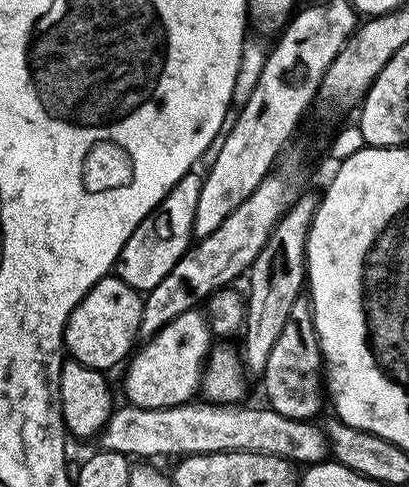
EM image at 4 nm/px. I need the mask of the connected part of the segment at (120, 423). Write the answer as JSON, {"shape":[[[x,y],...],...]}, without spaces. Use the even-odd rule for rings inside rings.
{"shape":[[[192,400],[181,406],[170,406],[169,408],[161,408],[160,410],[146,410],[140,406],[132,406],[130,404],[123,404],[123,407],[112,409],[111,419],[107,422],[107,427],[104,428],[103,433],[98,435],[97,442],[98,445],[105,450],[112,450],[118,454],[125,454],[128,456],[134,456],[136,454],[136,459],[139,460],[159,460],[155,458],[167,458],[170,454],[175,454],[174,456],[190,456],[192,454],[224,454],[225,452],[257,452],[258,454],[272,454],[278,458],[286,458],[288,462],[292,464],[314,464],[316,462],[326,462],[329,458],[329,443],[327,440],[326,433],[322,429],[319,430],[314,425],[314,421],[308,420],[302,422],[301,420],[293,420],[289,416],[281,416],[281,412],[272,410],[270,408],[264,408],[262,405],[259,406],[247,406],[248,404],[212,404],[206,400]]]}

